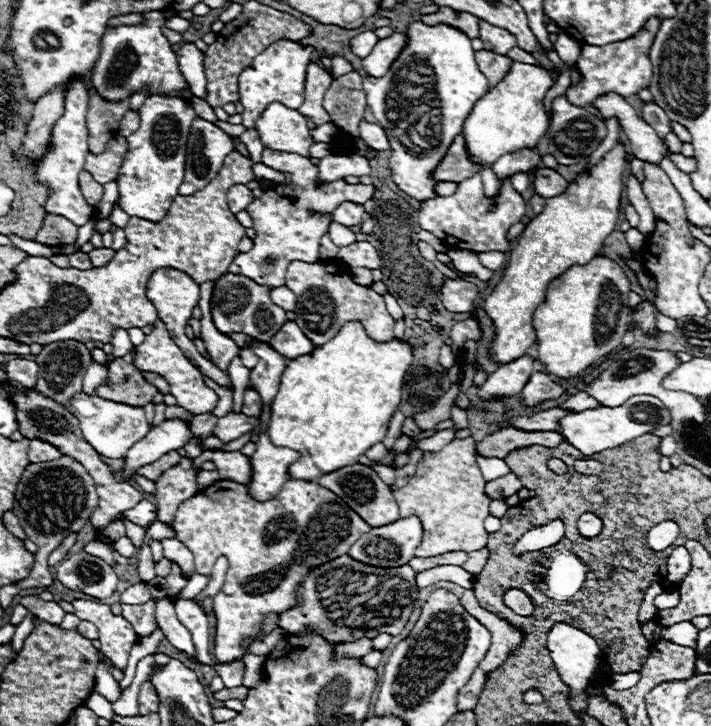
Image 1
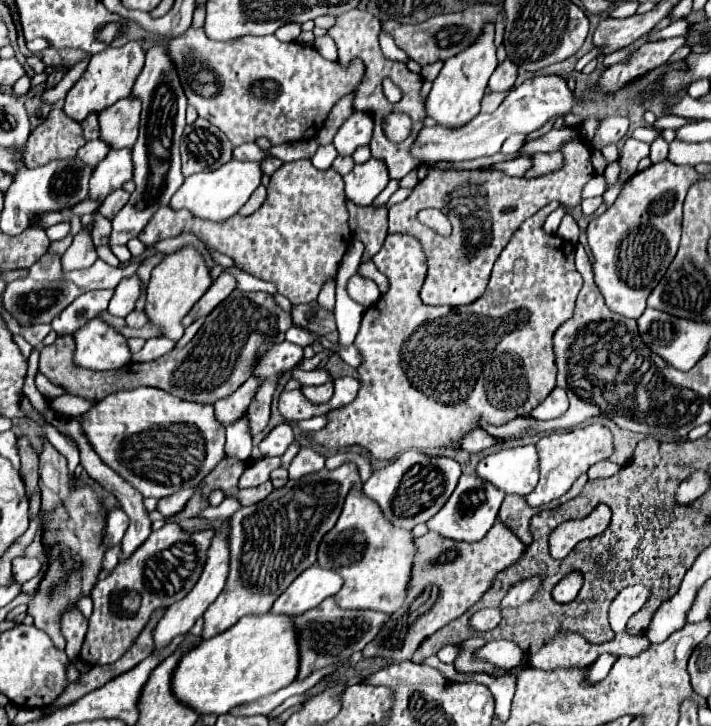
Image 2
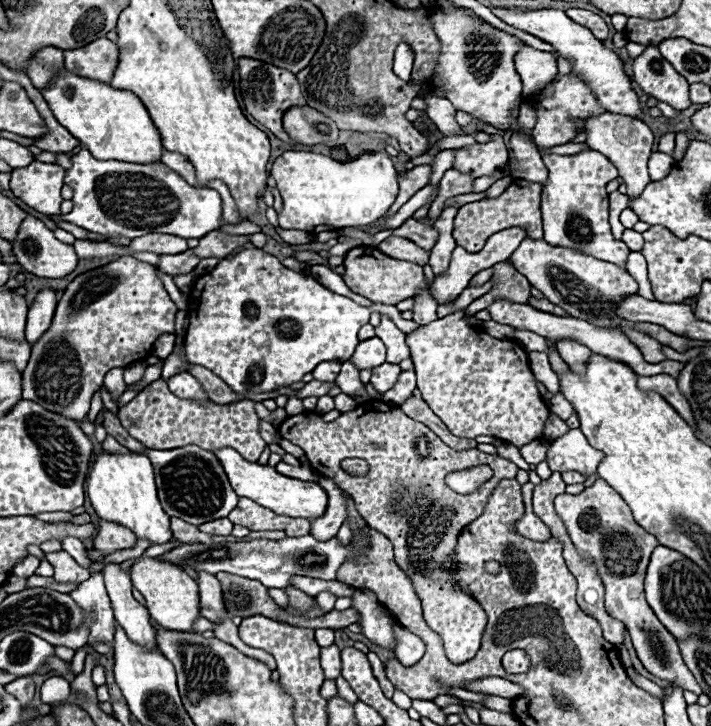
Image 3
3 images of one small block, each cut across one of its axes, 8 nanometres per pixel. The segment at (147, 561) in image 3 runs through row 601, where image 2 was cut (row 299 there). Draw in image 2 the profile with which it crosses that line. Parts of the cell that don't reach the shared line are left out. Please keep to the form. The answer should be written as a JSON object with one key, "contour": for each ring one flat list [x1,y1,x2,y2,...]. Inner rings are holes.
{"contour":[[186,246,174,254,168,254,154,270,148,282,148,296,146,296,146,316,148,322,154,324,160,330,162,338,170,338,178,342,184,334,185,328,182,326,184,316,190,312,190,308,204,296,204,292,210,288,210,270,206,268,202,256]]}

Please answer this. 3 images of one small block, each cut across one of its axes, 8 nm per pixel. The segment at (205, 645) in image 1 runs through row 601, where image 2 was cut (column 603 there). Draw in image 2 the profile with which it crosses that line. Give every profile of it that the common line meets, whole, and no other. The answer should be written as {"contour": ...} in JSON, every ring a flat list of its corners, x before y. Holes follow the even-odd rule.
{"contour":[[596,174,586,186,584,186,584,192,582,192,582,198,592,198,592,196,602,196,606,192,606,182,604,182,604,176,602,174]]}

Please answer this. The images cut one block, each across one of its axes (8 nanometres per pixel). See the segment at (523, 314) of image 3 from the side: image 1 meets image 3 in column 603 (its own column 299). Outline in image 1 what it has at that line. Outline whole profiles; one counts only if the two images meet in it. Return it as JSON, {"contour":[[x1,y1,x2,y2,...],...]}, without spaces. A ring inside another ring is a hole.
{"contour":[[290,320,284,324,284,328,280,328,280,332,276,336,272,336,272,340,268,340,268,344,290,360,294,360,296,356,302,356,302,354,310,354,314,350,314,344,304,336,304,332,298,328,298,324,290,322]]}

